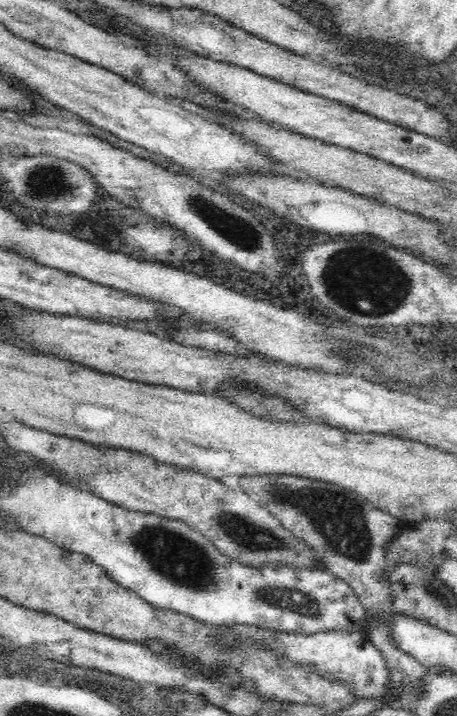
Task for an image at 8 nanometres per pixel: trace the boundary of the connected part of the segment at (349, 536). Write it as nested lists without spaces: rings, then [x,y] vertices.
[[[274,473],[240,475],[238,480],[240,490],[255,497],[259,505],[278,520],[282,528],[301,540],[313,552],[314,561],[323,570],[350,584],[370,615],[380,621],[380,626],[370,634],[369,639],[386,657],[392,685],[396,689],[402,683],[419,687],[429,669],[391,644],[389,632],[383,624],[390,615],[397,613],[394,601],[389,598],[389,584],[383,578],[383,572],[388,566],[384,557],[385,544],[400,529],[420,529],[419,524],[404,522],[396,516],[386,514],[374,508],[373,504],[364,500],[357,492],[327,481]]]

